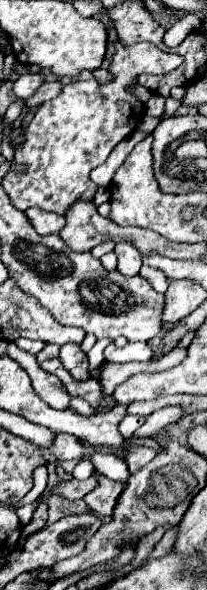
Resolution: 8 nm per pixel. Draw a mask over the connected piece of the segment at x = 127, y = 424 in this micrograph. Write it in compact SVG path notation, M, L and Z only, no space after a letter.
M126 415L119 425L119 431L124 438L131 437L143 425L146 416Z

